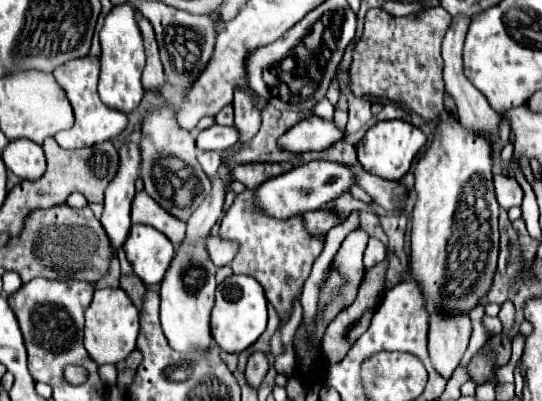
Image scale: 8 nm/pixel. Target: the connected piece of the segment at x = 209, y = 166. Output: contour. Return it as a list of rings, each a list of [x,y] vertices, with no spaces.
[[[201,151],[197,159],[199,159],[203,171],[205,171],[209,177],[215,177],[215,173],[217,173],[217,169],[219,169],[219,165],[221,165],[219,153],[217,153],[217,151]]]

